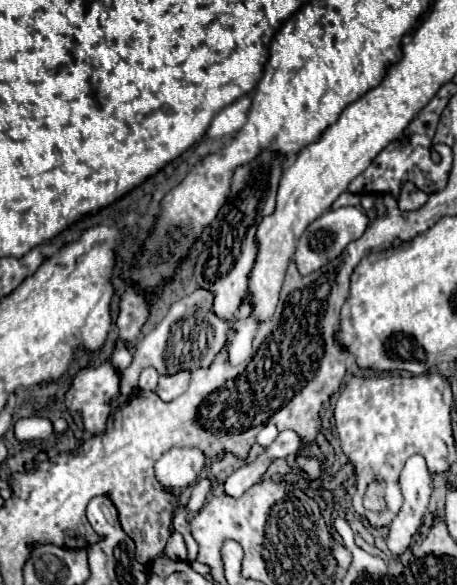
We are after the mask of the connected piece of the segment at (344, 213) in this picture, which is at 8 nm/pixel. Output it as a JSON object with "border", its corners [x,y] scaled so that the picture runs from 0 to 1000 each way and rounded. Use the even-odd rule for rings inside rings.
{"border":[[[744,354],[744,357],[713,361],[705,371],[696,371],[687,381],[674,385],[674,391],[665,395],[665,402],[652,412],[648,436],[643,436],[652,463],[661,470],[678,470],[696,456],[735,443],[766,412],[783,409],[801,395],[801,388],[805,388],[805,371],[788,354]]]}

